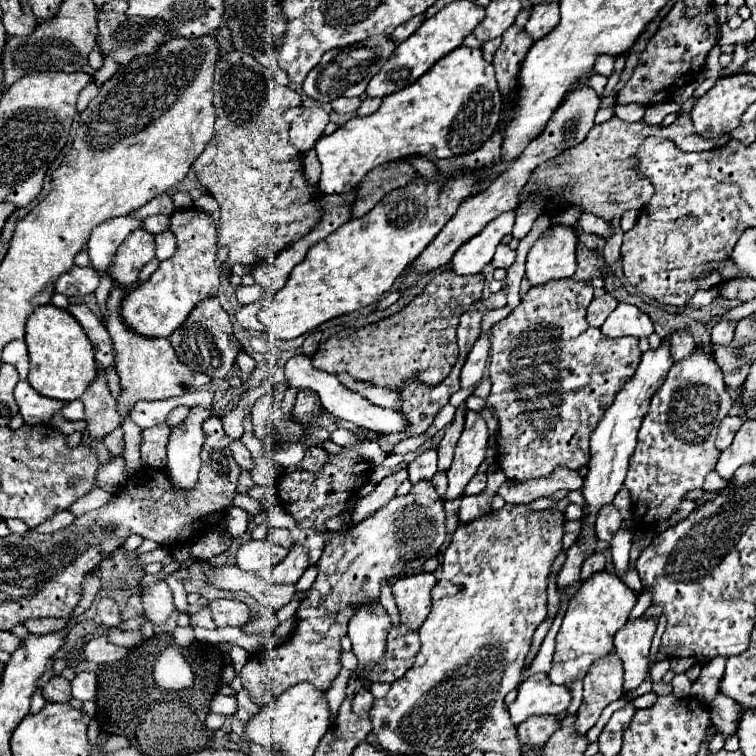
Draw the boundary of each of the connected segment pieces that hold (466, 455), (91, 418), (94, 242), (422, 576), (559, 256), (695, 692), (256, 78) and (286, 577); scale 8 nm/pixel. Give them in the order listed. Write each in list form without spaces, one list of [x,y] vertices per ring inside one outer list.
[[[469,410],[465,418],[465,430],[455,446],[453,464],[447,472],[449,488],[445,492],[445,500],[455,500],[465,496],[465,486],[477,474],[481,462],[485,460],[487,440],[489,434],[483,416]]]
[[[105,372],[97,374],[95,382],[81,396],[81,402],[85,404],[87,434],[93,440],[105,440],[105,436],[121,424],[121,418],[115,410],[115,398],[105,382]]]
[[[133,214],[115,216],[111,220],[105,220],[103,224],[95,226],[91,232],[91,238],[87,242],[87,252],[91,256],[95,272],[109,272],[111,260],[119,248],[119,244],[137,228],[141,228],[141,220]]]
[[[419,572],[413,576],[401,576],[395,580],[391,590],[395,604],[401,614],[401,622],[411,628],[419,630],[427,618],[427,600],[431,600],[431,588],[435,586],[435,576],[429,572]]]
[[[551,226],[533,244],[527,256],[527,278],[531,286],[575,274],[577,232],[573,226]]]
[[[715,656],[707,666],[703,666],[699,678],[691,686],[691,696],[709,704],[719,694],[719,682],[725,672],[725,658]]]
[[[239,50],[227,52],[219,58],[213,88],[217,114],[215,136],[203,154],[193,162],[193,170],[201,186],[205,186],[205,190],[219,202],[219,244],[229,248],[229,264],[255,266],[265,260],[273,262],[287,244],[301,240],[321,220],[321,210],[311,208],[311,204],[317,202],[319,192],[315,192],[313,186],[309,188],[303,172],[303,156],[289,144],[289,122],[283,120],[285,110],[301,106],[301,96],[287,86],[277,86],[273,82],[273,74],[265,66]]]
[[[293,546],[289,550],[289,556],[285,556],[285,560],[271,570],[269,578],[271,582],[277,584],[295,584],[307,568],[309,568],[309,550],[303,546]]]

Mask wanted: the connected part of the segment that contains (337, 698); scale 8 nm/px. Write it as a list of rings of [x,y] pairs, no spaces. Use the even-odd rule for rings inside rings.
[[[341,670],[339,672],[339,676],[331,682],[331,686],[329,686],[329,690],[325,692],[325,696],[327,696],[327,700],[329,700],[329,706],[331,706],[331,720],[335,720],[335,716],[337,716],[337,710],[339,710],[339,706],[341,706],[341,702],[345,700],[345,688],[347,688],[347,682],[349,682],[349,678],[351,678],[351,670]]]

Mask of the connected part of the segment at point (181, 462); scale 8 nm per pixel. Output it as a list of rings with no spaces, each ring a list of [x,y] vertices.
[[[243,395],[239,396],[239,398],[233,398],[233,400],[227,404],[227,408],[225,408],[225,410],[219,410],[219,412],[215,412],[213,408],[193,406],[193,408],[189,408],[187,418],[185,418],[177,428],[171,430],[171,434],[169,434],[169,444],[167,444],[167,466],[165,466],[165,472],[167,472],[167,476],[173,480],[175,486],[179,486],[179,488],[193,488],[193,486],[197,484],[197,474],[199,474],[199,468],[201,468],[199,452],[201,452],[201,444],[203,444],[203,428],[201,428],[203,422],[205,422],[207,418],[211,418],[211,416],[223,418],[229,410],[233,410],[233,408],[239,404],[242,396]]]

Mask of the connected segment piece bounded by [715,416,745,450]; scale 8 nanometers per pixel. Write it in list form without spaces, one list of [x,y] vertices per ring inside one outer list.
[[[727,416],[725,420],[721,420],[719,432],[717,432],[717,440],[715,440],[719,450],[725,450],[731,444],[733,436],[737,434],[737,430],[741,428],[743,422],[745,422],[745,416]]]

